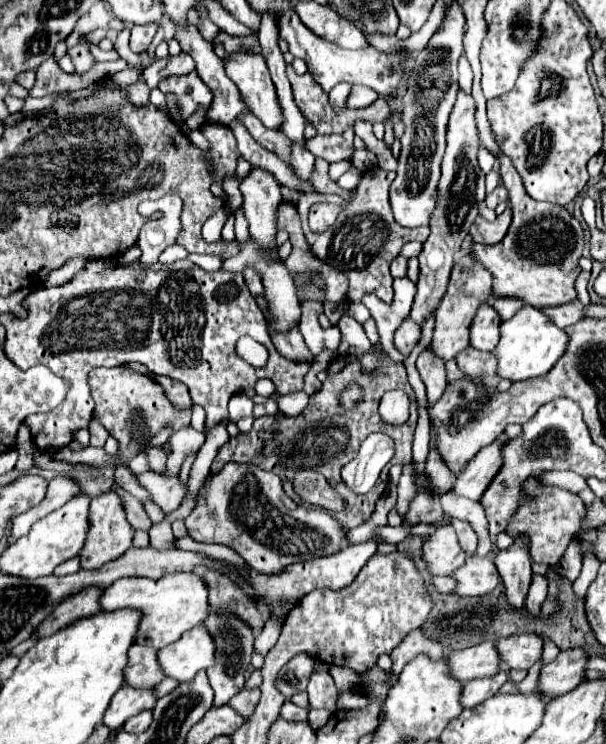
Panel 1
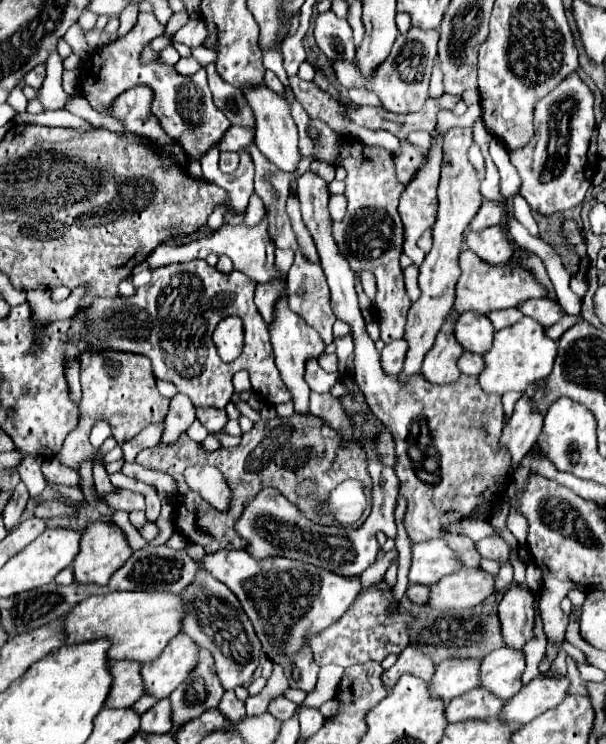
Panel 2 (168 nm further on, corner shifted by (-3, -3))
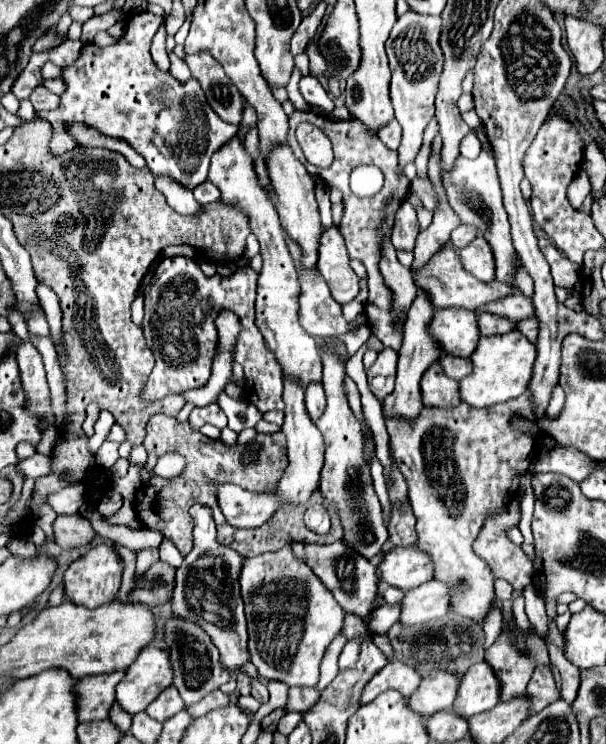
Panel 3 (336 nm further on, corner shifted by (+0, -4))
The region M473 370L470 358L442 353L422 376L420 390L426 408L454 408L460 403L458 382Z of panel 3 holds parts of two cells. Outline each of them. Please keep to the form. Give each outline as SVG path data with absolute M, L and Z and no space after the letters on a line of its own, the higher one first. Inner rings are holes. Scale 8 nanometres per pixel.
M442 353L436 362L441 366L444 374L457 382L469 376L473 370L473 363L470 358L461 358Z
M436 361L423 374L420 390L426 408L454 408L460 403L458 382L448 378Z

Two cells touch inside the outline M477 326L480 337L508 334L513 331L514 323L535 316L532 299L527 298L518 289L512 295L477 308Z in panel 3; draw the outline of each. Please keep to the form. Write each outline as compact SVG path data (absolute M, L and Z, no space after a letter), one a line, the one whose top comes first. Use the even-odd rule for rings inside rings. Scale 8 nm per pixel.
M515 289L512 295L504 296L493 301L493 303L485 304L474 311L476 315L481 315L481 313L501 316L517 323L535 316L535 308L533 307L532 299L523 296L518 289Z
M488 313L478 315L477 326L480 337L508 334L514 329L514 322L508 318Z

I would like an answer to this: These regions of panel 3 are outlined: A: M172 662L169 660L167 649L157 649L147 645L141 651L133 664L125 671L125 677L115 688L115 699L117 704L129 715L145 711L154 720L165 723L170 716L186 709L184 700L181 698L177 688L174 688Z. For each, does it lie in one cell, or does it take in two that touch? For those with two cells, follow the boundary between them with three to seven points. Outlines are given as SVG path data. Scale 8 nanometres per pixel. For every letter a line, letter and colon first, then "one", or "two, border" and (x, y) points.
A: two, border (172, 685), (165, 687), (146, 706), (145, 710)

